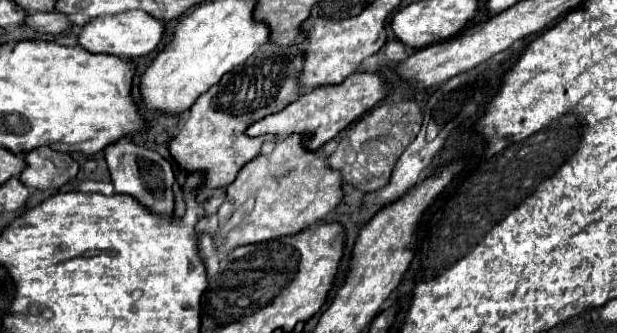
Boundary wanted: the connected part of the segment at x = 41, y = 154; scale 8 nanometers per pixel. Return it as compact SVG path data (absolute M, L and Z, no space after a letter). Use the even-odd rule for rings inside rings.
M40 146L36 150L30 150L30 154L24 156L24 160L26 160L26 166L20 174L20 180L24 182L24 186L28 186L32 190L58 190L60 186L64 186L66 182L70 182L78 174L76 160L72 160L68 154L56 152L48 146Z

